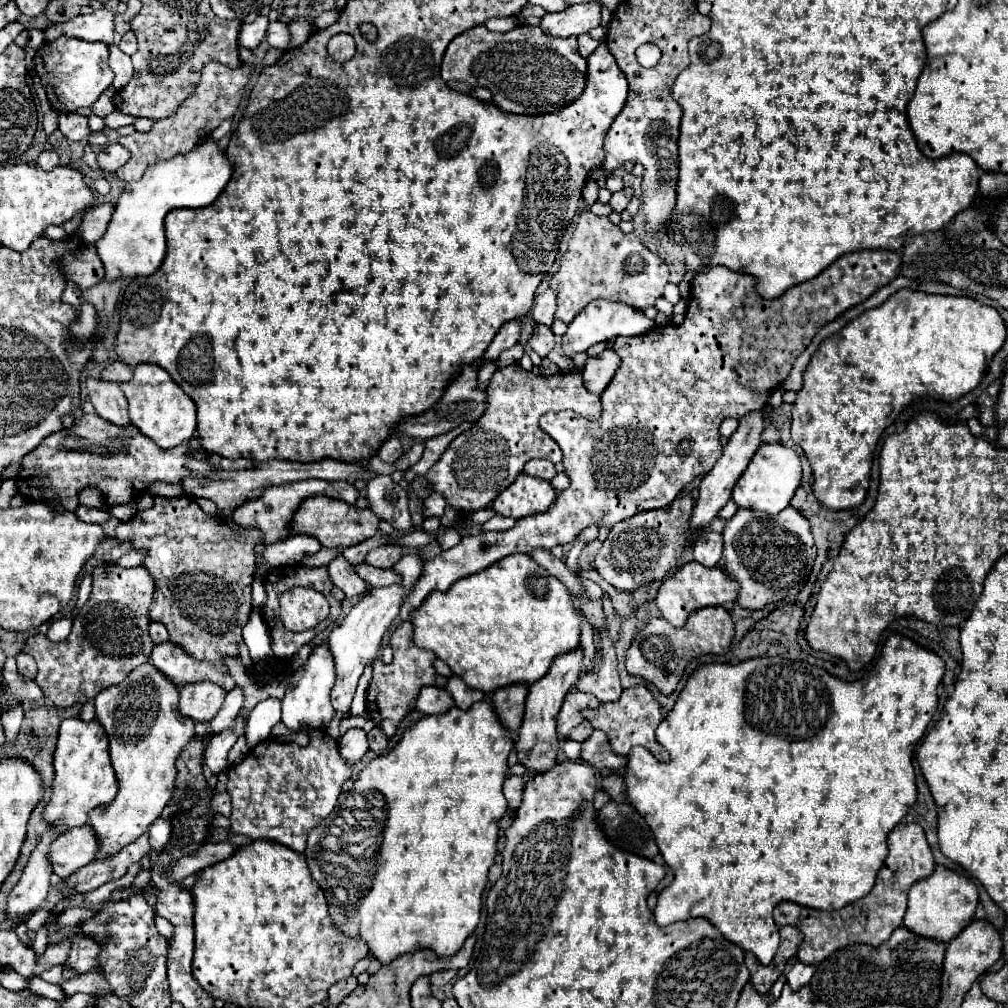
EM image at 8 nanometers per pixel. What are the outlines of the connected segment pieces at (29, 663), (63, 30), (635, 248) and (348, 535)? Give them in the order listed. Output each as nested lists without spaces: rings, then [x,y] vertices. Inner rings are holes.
[[[19,652],[17,654],[17,670],[25,680],[35,680],[35,672],[37,672],[37,664],[33,662],[31,656]]]
[[[101,8],[89,16],[77,16],[61,26],[53,24],[45,30],[45,42],[53,42],[53,38],[57,36],[71,36],[71,38],[81,38],[89,42],[105,42],[111,46],[115,36],[113,12],[109,12],[107,8]]]
[[[585,210],[585,212],[581,212],[581,216],[577,220],[573,236],[567,244],[567,252],[563,254],[563,258],[559,262],[559,272],[555,272],[551,276],[549,286],[559,292],[559,308],[555,312],[555,318],[569,324],[581,308],[585,308],[591,300],[599,300],[599,298],[611,300],[611,302],[623,302],[637,310],[645,310],[645,308],[653,306],[659,296],[663,296],[663,288],[667,282],[669,282],[669,268],[663,258],[659,258],[657,254],[647,250],[633,232],[625,234],[619,230],[619,226],[611,224],[609,218],[595,216],[593,212]]]
[[[317,494],[317,496],[305,498],[299,504],[297,512],[293,514],[293,518],[289,522],[287,536],[307,534],[307,536],[317,538],[321,542],[321,546],[325,546],[325,548],[349,548],[349,546],[355,546],[355,544],[371,538],[377,530],[379,530],[379,518],[371,510],[349,506],[347,502]]]

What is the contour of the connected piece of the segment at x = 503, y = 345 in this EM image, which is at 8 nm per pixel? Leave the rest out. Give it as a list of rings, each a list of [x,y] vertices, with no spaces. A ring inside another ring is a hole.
[[[513,320],[513,322],[507,322],[501,326],[499,334],[495,336],[495,340],[489,344],[483,360],[495,360],[499,358],[499,354],[511,346],[515,346],[519,342],[519,336],[521,336],[521,320]]]

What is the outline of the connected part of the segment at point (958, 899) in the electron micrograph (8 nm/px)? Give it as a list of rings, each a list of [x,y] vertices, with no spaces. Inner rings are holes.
[[[939,866],[939,868],[935,868],[935,872],[931,876],[923,878],[911,886],[903,926],[925,938],[933,938],[933,940],[949,944],[951,938],[955,938],[973,920],[977,902],[979,902],[977,886],[969,878]]]

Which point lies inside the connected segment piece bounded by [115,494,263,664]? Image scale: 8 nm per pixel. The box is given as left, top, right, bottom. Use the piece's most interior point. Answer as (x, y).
(203, 569)

